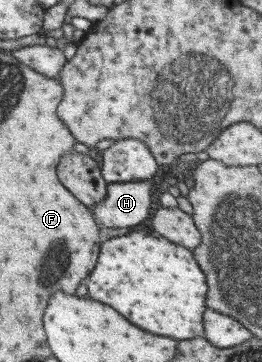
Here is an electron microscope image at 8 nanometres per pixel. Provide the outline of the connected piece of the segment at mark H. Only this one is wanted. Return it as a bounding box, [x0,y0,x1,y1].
[92,178,153,229]

